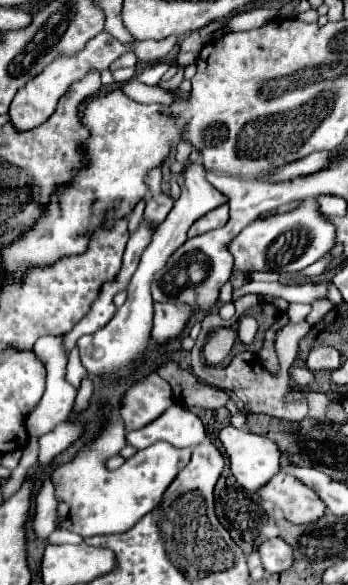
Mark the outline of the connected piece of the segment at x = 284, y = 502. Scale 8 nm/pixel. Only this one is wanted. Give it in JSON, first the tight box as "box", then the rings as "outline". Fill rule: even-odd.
{"box":[256,473,326,523],"outline":[[[284,473],[274,475],[256,493],[278,505],[284,511],[284,517],[292,523],[312,523],[320,519],[326,509],[326,505],[310,487]]]}

